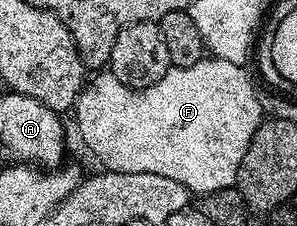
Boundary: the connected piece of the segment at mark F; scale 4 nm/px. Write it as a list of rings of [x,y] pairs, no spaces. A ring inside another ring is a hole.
[[[206,57],[199,60],[195,65],[190,67],[170,66],[169,72],[155,85],[150,87],[125,87],[123,81],[119,81],[114,75],[108,73],[97,73],[97,75],[88,80],[81,89],[81,96],[78,97],[75,104],[77,111],[77,131],[81,134],[81,139],[101,158],[101,167],[111,171],[122,171],[123,173],[159,173],[159,177],[171,177],[171,181],[179,181],[194,196],[204,197],[215,193],[219,189],[227,189],[234,186],[237,182],[237,170],[227,167],[225,163],[217,163],[217,149],[219,149],[219,139],[221,143],[227,141],[227,131],[229,131],[229,111],[243,111],[243,113],[255,113],[253,109],[253,98],[257,96],[257,87],[253,85],[253,79],[245,72],[246,68],[239,63],[223,61],[216,57]]]

